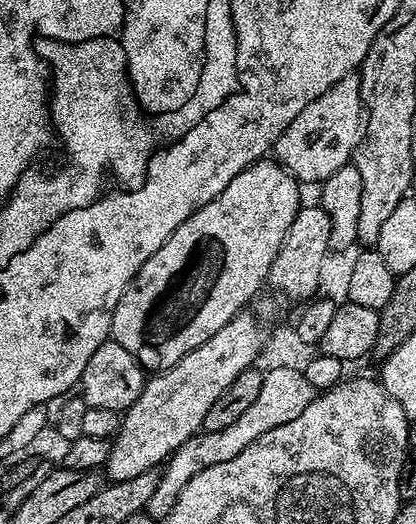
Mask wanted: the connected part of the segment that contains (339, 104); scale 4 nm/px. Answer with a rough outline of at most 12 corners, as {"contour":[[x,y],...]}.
{"contour":[[360,77],[314,98],[274,156],[305,185],[353,159],[364,137]]}

